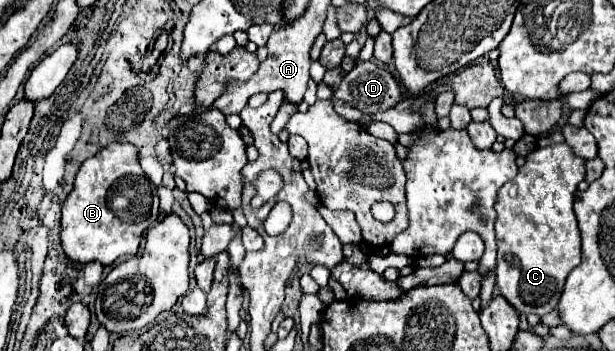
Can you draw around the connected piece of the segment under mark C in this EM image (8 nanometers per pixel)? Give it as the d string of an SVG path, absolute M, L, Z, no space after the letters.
M567 143L549 145L537 149L527 155L525 165L519 167L515 179L505 183L499 189L495 211L497 211L497 285L501 295L519 311L519 313L535 313L543 317L553 311L563 293L563 283L567 275L581 263L581 237L577 219L573 213L573 199L577 185L585 179L585 159L577 157Z

